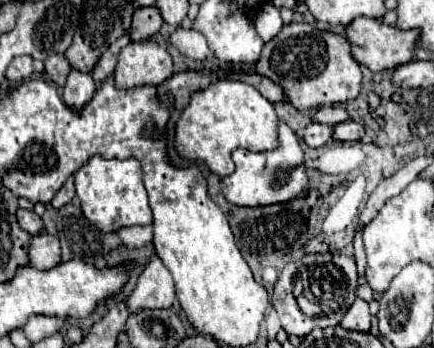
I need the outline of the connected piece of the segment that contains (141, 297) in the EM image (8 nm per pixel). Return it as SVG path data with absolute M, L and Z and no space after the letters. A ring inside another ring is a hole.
M155 256L153 260L147 262L133 294L127 298L129 310L137 312L139 308L171 308L173 302L175 302L173 278L159 260L159 256Z

